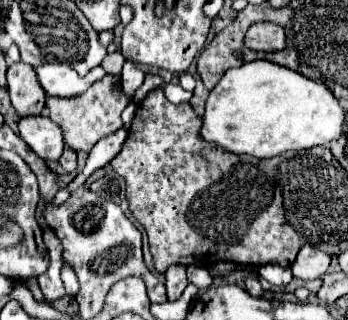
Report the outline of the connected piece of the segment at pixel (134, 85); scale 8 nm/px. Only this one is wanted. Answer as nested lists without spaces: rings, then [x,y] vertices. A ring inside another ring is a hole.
[[[126,60],[120,78],[122,78],[122,88],[124,88],[125,94],[132,100],[134,92],[140,88],[140,84],[142,84],[142,80],[144,80],[144,72],[142,72],[134,62],[128,62],[128,60]]]

